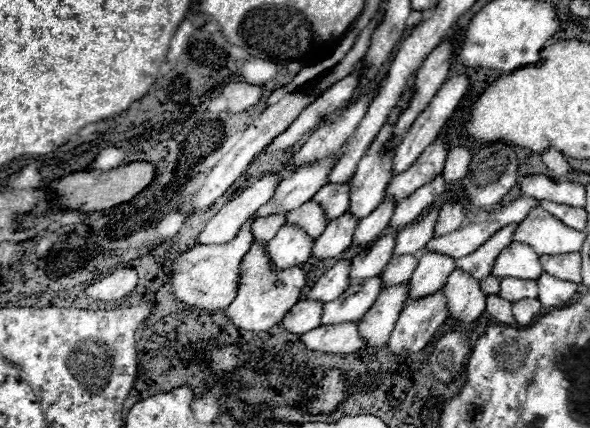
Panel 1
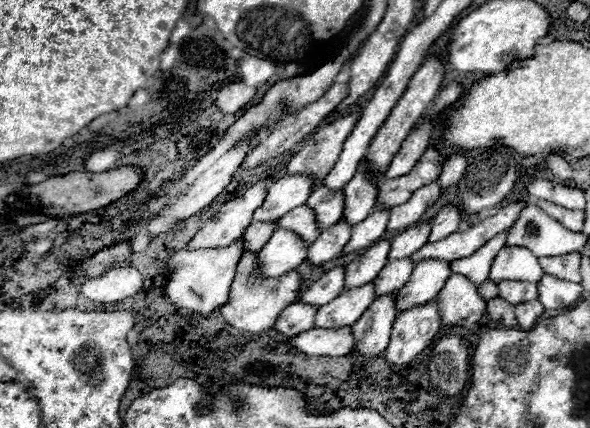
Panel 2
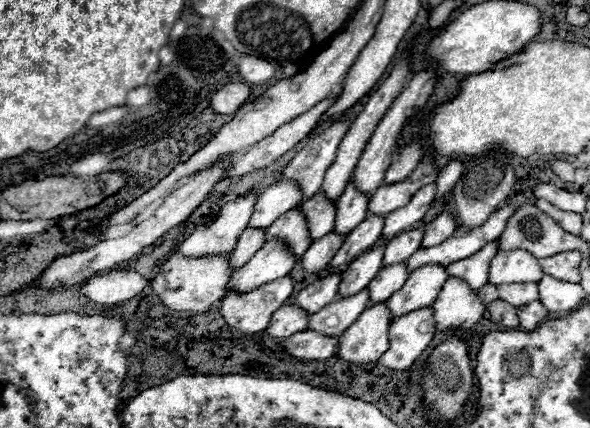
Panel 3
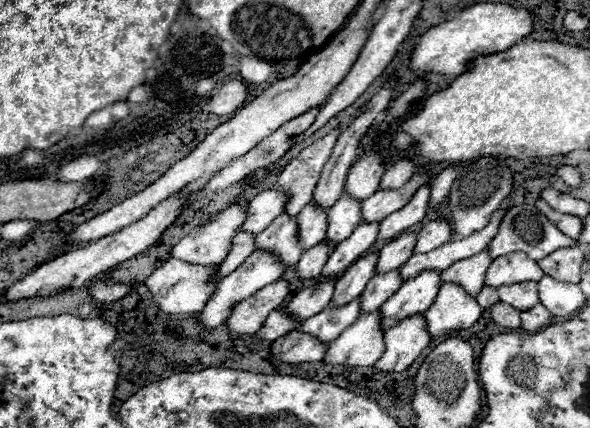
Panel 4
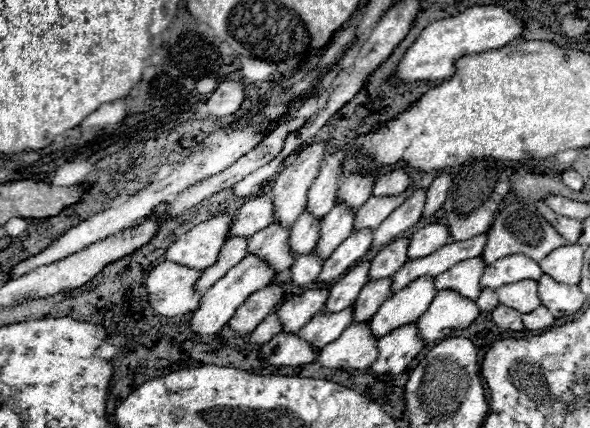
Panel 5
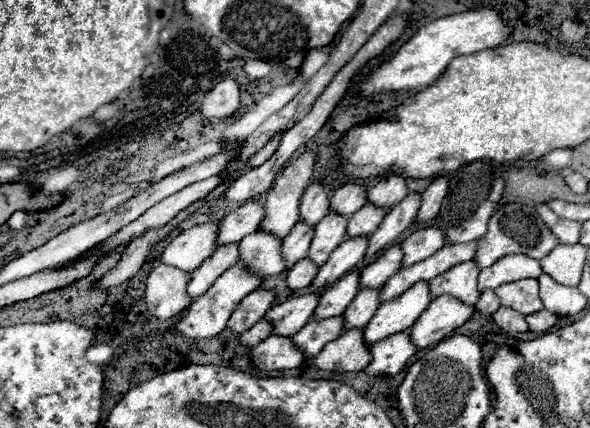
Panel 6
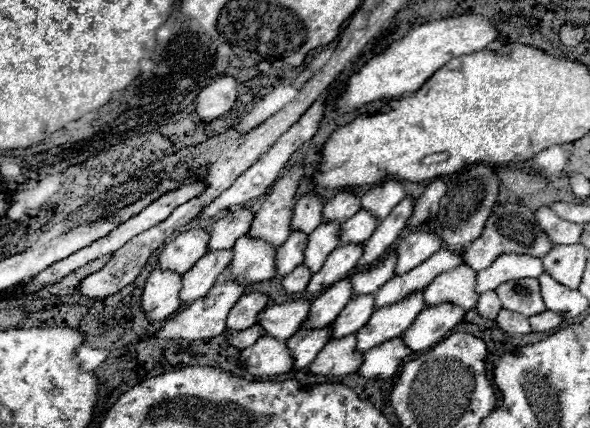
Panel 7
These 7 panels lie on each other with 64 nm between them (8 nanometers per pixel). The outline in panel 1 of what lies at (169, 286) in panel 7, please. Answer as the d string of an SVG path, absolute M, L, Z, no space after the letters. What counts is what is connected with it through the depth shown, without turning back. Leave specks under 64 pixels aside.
M252 216L250 220L246 220L246 224L242 226L242 232L238 232L238 236L230 244L206 244L206 246L200 244L200 246L196 246L196 248L180 254L178 258L174 258L174 262L172 262L172 272L174 272L172 274L172 284L174 284L174 296L180 302L184 302L184 304L188 304L192 308L220 310L220 308L226 308L234 300L234 296L238 292L238 282L240 282L240 262L244 260L246 252L254 244L254 234L252 234L252 220L254 218L256 216Z

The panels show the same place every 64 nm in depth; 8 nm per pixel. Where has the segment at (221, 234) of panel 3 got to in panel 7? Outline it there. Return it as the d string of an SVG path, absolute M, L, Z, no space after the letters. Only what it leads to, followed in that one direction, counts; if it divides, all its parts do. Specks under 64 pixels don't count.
M198 228L178 234L162 250L158 258L158 266L176 270L180 274L188 272L202 256L208 254L208 240L210 240L208 228Z

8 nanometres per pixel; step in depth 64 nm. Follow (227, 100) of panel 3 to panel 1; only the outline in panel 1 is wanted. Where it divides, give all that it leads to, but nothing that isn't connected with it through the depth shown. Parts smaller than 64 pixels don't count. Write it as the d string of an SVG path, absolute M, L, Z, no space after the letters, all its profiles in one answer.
M232 82L222 92L228 98L228 110L238 114L256 106L262 98L262 86L252 86L246 82Z

